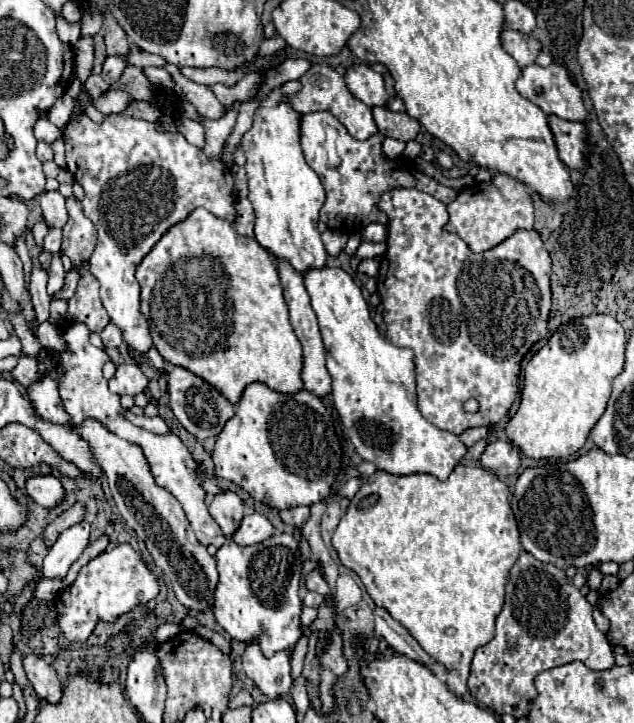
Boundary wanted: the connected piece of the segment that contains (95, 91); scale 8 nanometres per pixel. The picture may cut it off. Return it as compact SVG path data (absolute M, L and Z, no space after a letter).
M91 75L91 77L85 81L85 89L89 91L89 95L91 95L93 99L99 99L99 97L109 89L109 85L107 85L99 75Z

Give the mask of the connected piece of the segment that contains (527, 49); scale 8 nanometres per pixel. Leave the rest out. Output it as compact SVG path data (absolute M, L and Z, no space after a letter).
M503 27L501 31L501 45L503 49L517 61L519 67L527 67L535 63L535 57L541 51L541 43L525 33L517 33L509 27Z

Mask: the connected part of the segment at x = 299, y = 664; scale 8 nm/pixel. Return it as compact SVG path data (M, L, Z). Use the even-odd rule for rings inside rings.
M301 635L301 639L297 641L297 645L295 645L295 651L293 651L293 661L291 661L291 665L293 665L293 677L299 677L301 675L301 671L303 671L303 663L305 663L305 655L307 655L307 647L309 647L309 637L305 637L305 635Z

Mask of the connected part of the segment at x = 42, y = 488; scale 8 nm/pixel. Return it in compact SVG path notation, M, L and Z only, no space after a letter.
M33 477L27 481L27 495L45 509L55 509L65 499L65 489L55 477Z

